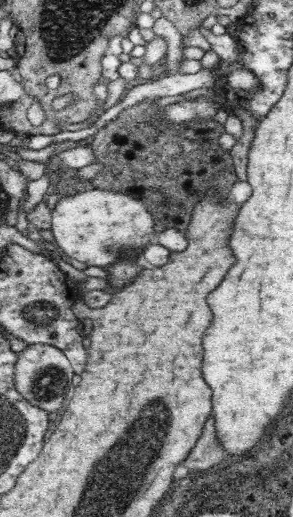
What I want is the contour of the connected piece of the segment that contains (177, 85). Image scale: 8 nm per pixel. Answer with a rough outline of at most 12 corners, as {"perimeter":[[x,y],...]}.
{"perimeter":[[213,69],[160,75],[133,86],[89,126],[57,135],[30,135],[27,149],[95,136],[129,106],[154,97],[212,88]]}

